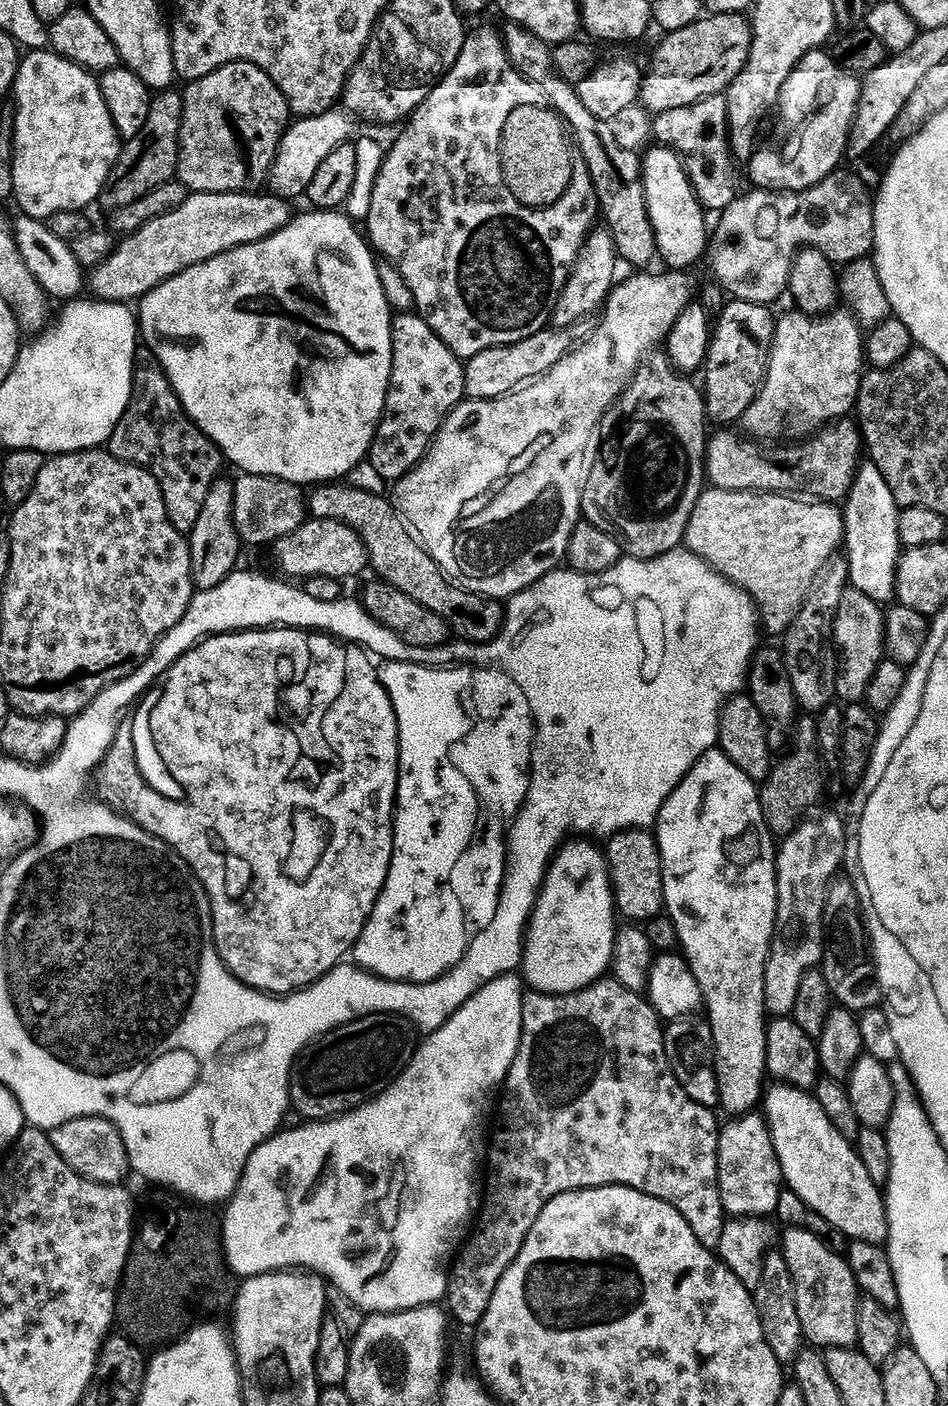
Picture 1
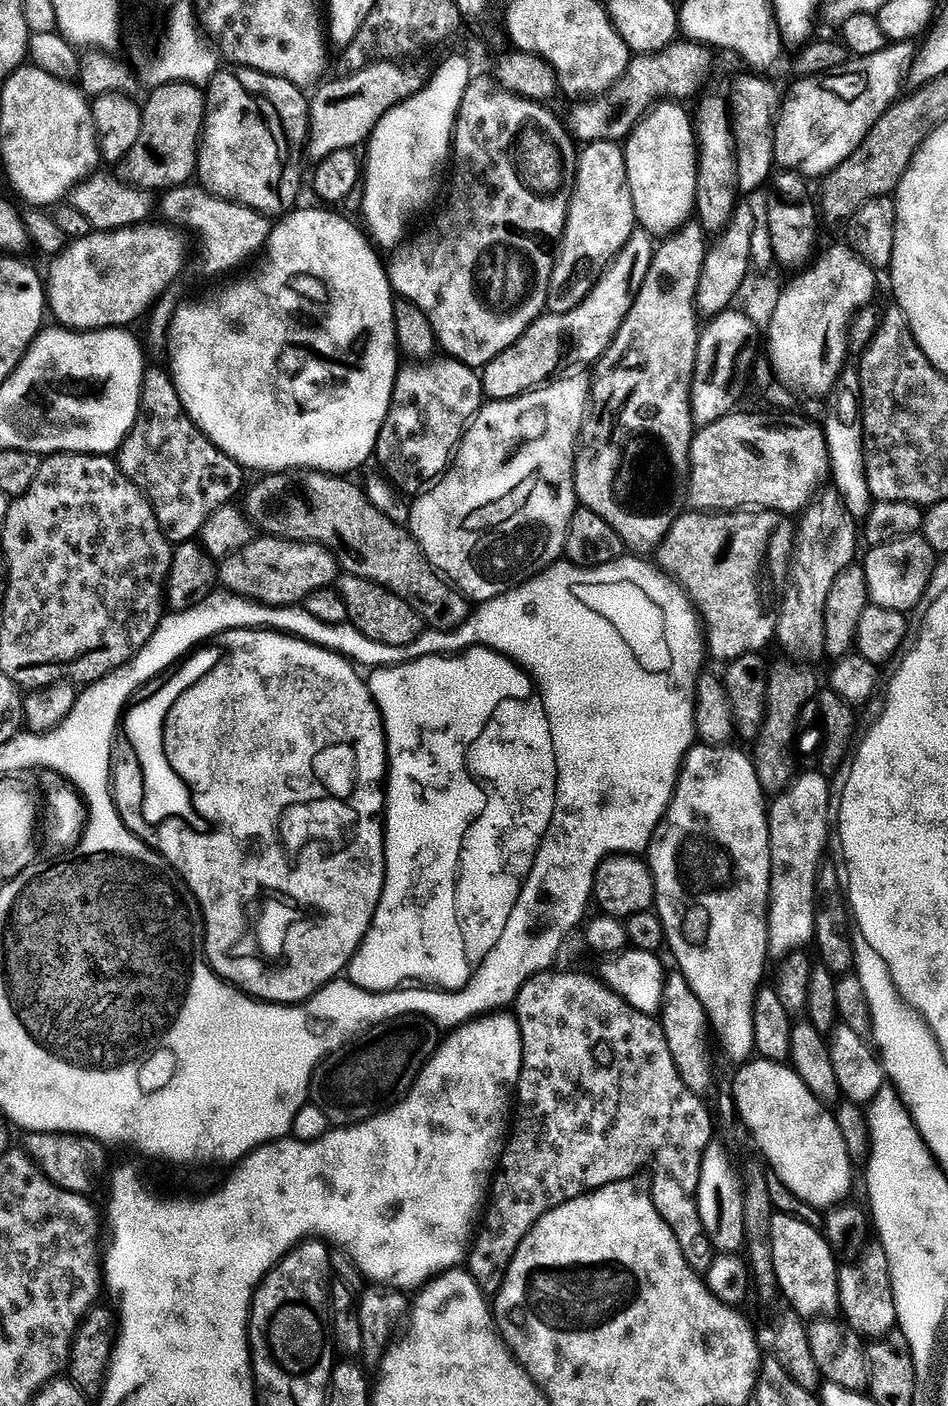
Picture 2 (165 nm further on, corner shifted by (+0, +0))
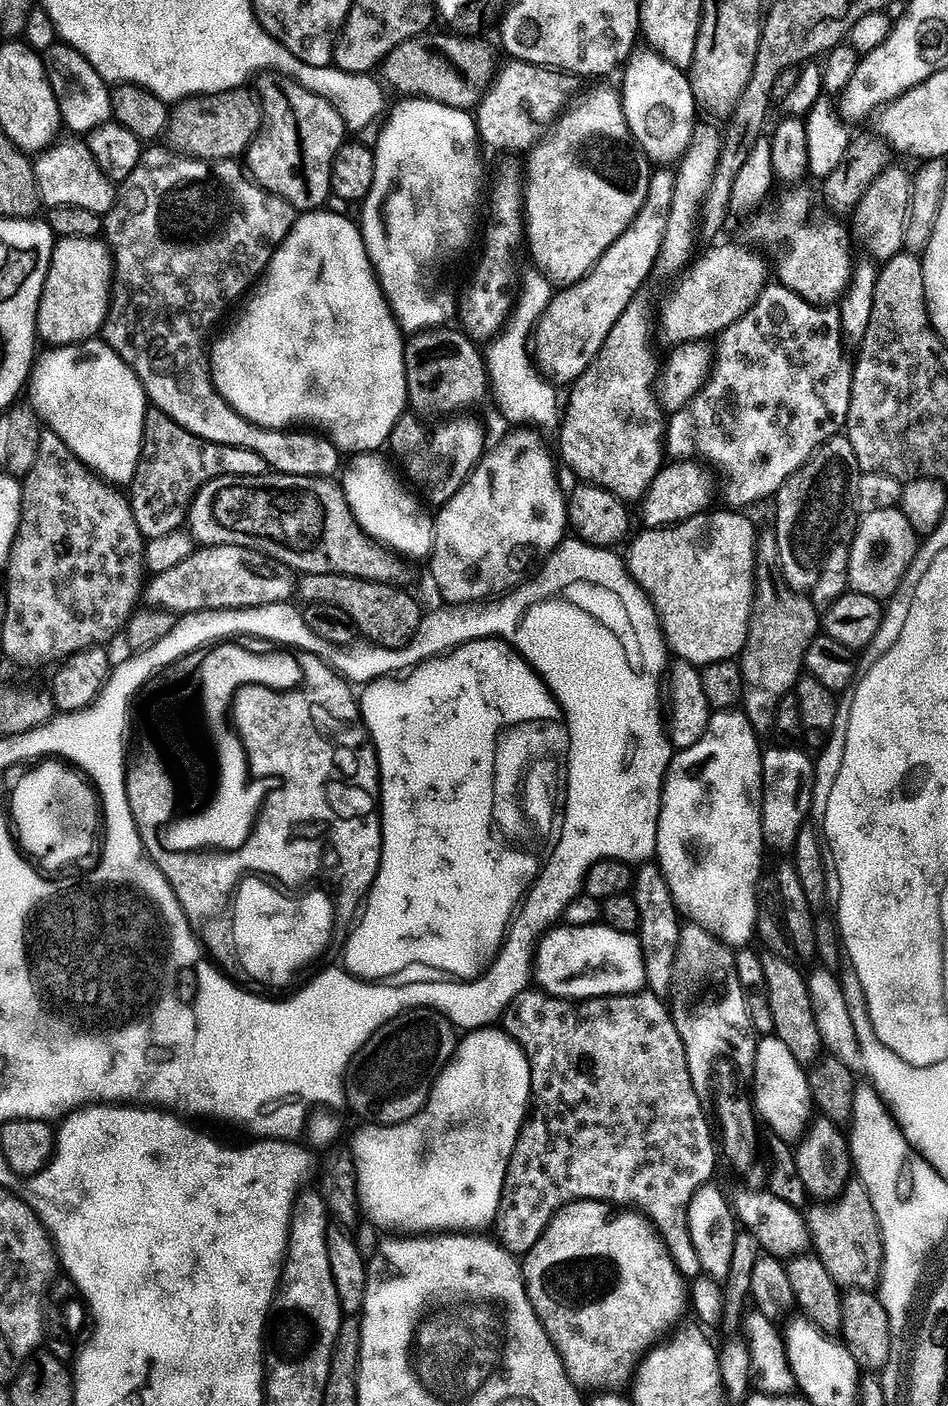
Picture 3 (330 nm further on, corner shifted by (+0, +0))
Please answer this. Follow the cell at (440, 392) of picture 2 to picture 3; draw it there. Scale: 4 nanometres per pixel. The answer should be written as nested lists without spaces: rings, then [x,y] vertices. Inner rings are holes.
[[[405,414],[394,426],[390,449],[392,448],[393,454],[396,455],[397,461],[395,460],[395,463],[398,468],[398,463],[400,463],[401,469],[399,468],[399,471],[403,473],[406,480],[406,475],[408,475],[409,481],[407,480],[407,483],[429,505],[443,506],[448,504],[450,498],[454,498],[454,494],[458,494],[458,490],[462,490],[462,486],[472,475],[481,458],[484,457],[486,451],[484,428],[478,421],[471,420],[466,415],[468,414],[460,414],[455,418],[433,423],[436,424],[433,428],[427,428],[424,425],[427,423],[419,415]]]

